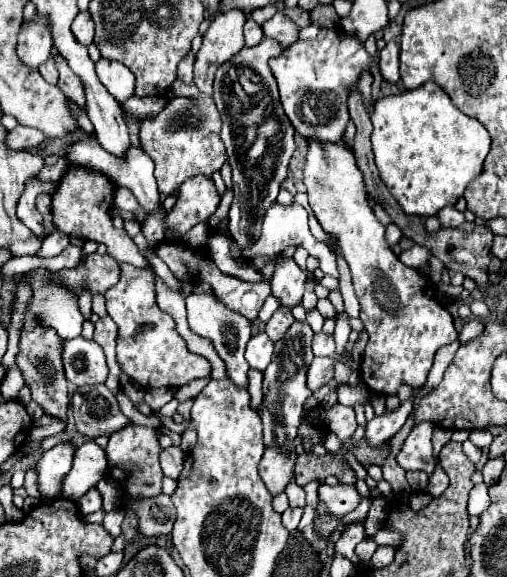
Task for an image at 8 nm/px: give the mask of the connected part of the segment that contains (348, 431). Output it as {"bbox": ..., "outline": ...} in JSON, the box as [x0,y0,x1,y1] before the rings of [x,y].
{"bbox":[325,403,357,441],"outline":[[[335,403],[325,413],[327,413],[325,423],[327,423],[329,431],[333,431],[341,441],[347,441],[353,437],[355,429],[357,429],[353,407],[345,407],[341,403]]]}

